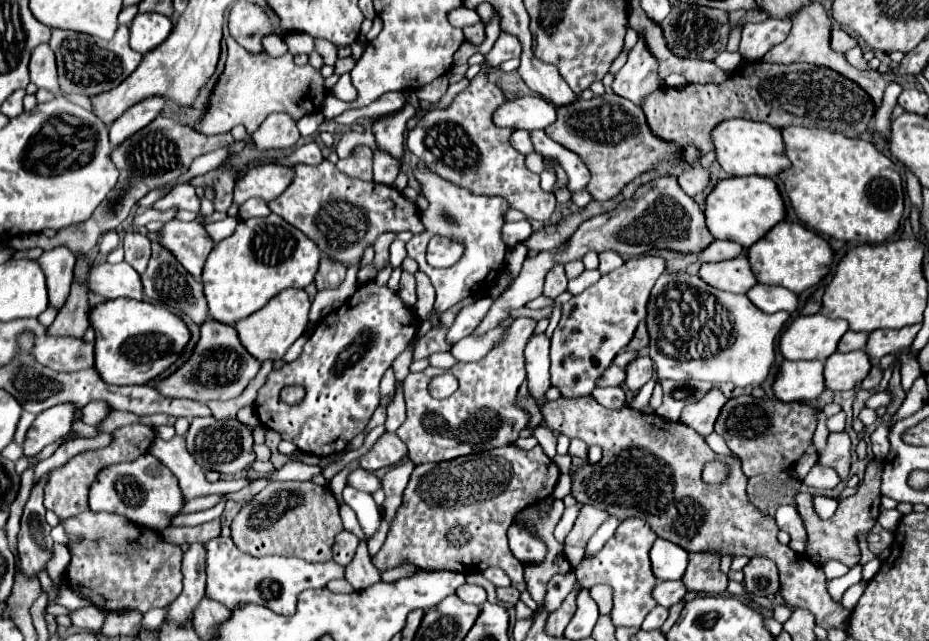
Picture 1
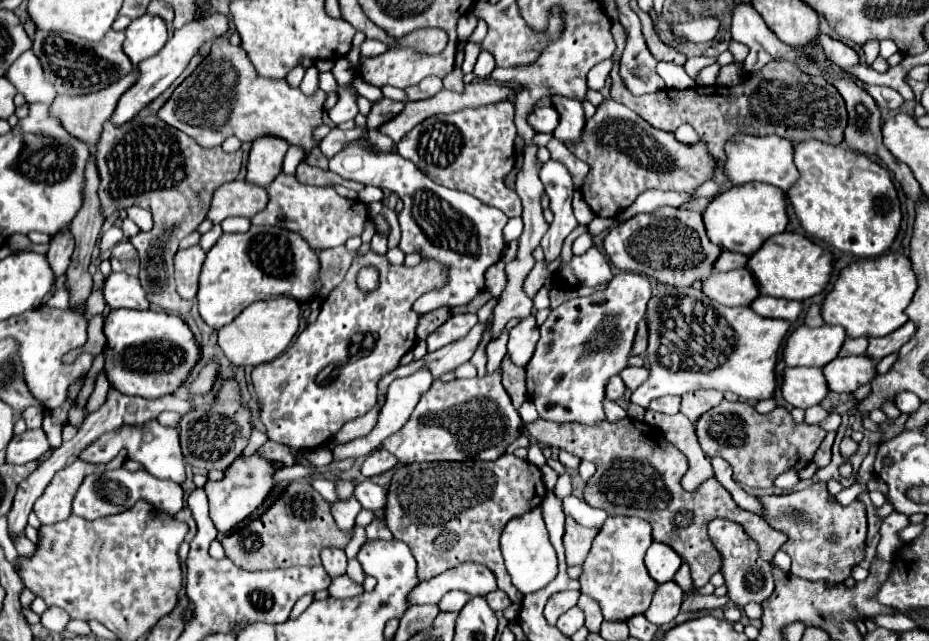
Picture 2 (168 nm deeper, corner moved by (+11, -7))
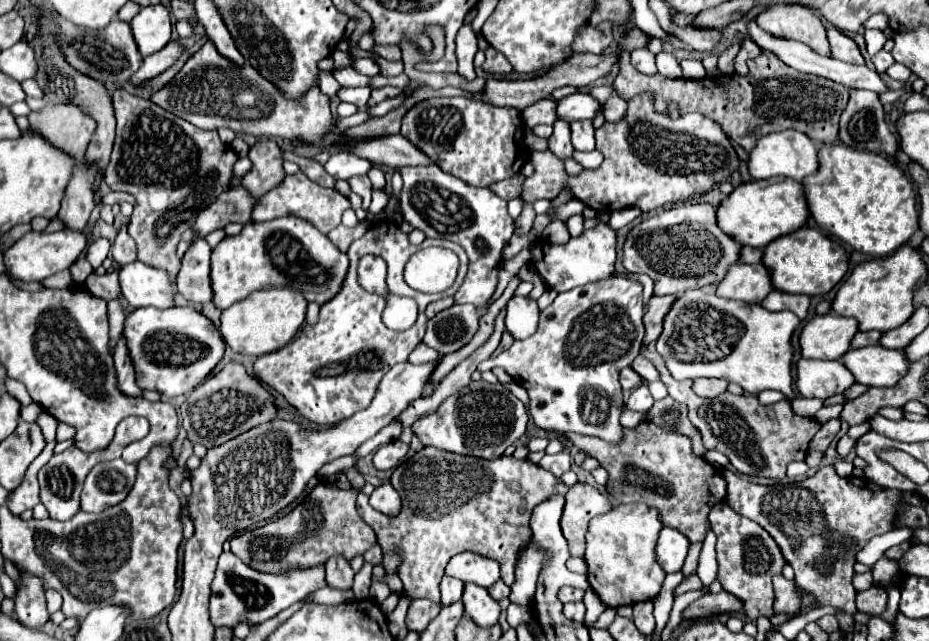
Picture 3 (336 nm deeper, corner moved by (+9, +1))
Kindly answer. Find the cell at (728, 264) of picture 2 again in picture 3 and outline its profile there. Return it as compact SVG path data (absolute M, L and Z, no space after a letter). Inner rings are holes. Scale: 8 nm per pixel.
M742 246L742 250L740 250L740 260L742 262L760 262L760 258L762 258L762 248Z

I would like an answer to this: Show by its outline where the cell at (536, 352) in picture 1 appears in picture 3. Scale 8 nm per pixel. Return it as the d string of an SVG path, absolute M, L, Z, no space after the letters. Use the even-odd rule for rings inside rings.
M514 296L508 302L506 310L506 328L514 336L514 340L530 338L538 330L540 310L536 306L536 300L530 300L528 296Z

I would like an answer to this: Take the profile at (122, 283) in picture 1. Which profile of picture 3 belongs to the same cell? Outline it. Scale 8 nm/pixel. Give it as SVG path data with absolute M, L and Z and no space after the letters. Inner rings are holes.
M142 262L124 264L118 272L122 296L130 306L154 306L154 308L170 308L172 298L176 294L174 284L168 280L166 272L150 268Z

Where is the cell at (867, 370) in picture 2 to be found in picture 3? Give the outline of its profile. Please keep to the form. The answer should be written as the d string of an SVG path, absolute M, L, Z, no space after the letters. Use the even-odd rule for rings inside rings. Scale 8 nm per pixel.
M882 346L848 350L842 362L850 368L854 380L866 386L894 386L908 370L902 350L886 350Z

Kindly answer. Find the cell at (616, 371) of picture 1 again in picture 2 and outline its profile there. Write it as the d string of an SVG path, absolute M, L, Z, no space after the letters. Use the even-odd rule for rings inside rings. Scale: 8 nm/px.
M612 376L608 386L606 386L606 398L608 400L620 400L624 396L624 392L626 392L626 386L624 386L622 378L620 376Z

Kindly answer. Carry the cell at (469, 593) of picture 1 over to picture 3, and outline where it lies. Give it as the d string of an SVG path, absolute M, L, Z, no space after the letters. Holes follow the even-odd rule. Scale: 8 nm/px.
M444 576L442 582L440 582L440 592L442 592L442 604L448 606L448 604L454 604L454 602L458 602L462 598L464 584L460 580Z

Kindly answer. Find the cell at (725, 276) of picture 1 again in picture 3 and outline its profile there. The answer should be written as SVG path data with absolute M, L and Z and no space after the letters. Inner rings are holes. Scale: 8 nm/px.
M736 262L728 268L716 294L728 300L760 304L772 292L770 272L762 264Z

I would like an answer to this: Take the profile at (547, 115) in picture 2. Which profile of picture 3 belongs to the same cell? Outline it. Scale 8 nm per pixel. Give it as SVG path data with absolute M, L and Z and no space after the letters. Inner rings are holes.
M576 92L556 102L556 116L566 122L586 120L586 118L592 120L600 110L602 110L602 104L598 104L590 94L584 94L584 92Z

